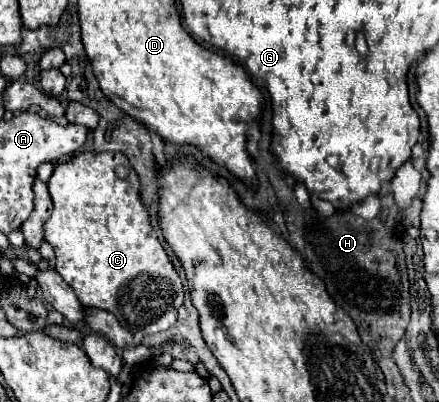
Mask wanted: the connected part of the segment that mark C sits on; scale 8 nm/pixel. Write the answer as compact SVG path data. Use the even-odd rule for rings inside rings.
M78 153L70 161L54 167L48 181L54 211L44 225L46 241L54 249L56 271L76 291L84 307L110 311L122 327L132 333L160 333L174 325L176 313L184 299L184 285L170 263L158 235L154 233L148 213L140 201L138 177L124 153Z

